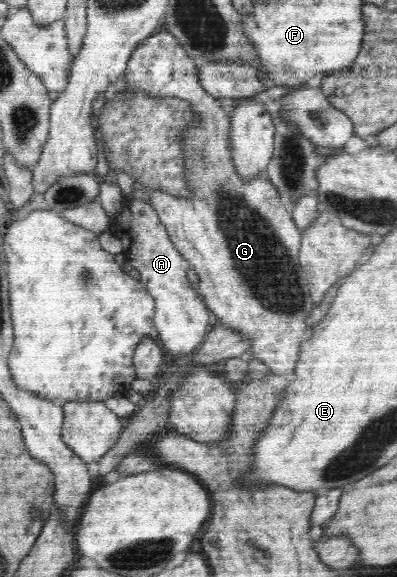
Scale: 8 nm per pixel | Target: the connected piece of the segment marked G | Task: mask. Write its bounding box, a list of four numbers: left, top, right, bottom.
[122,29,315,375]

